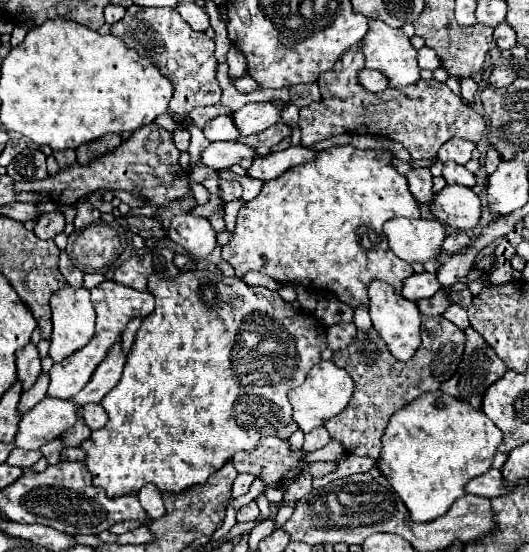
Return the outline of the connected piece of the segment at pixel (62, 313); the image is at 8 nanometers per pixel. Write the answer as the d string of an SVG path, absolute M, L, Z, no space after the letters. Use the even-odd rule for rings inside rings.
M63 286L51 296L51 312L53 312L53 336L51 336L51 348L49 354L55 362L61 362L69 354L83 348L95 334L95 310L89 300L87 288L75 288L75 286Z

